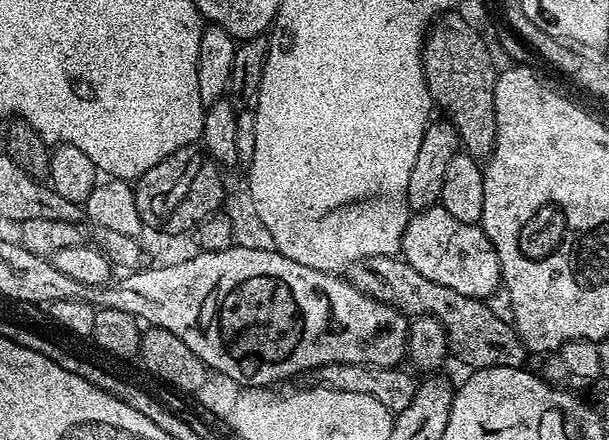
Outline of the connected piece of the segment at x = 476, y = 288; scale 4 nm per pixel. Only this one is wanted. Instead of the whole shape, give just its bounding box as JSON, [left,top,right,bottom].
[400,203,502,299]

